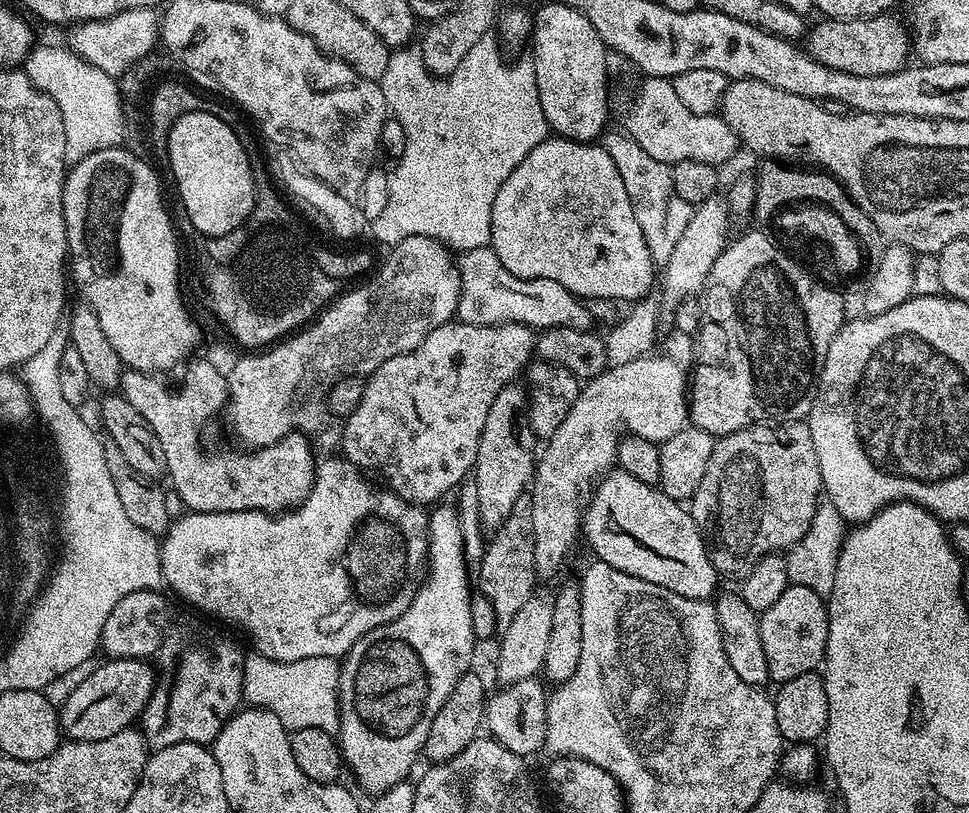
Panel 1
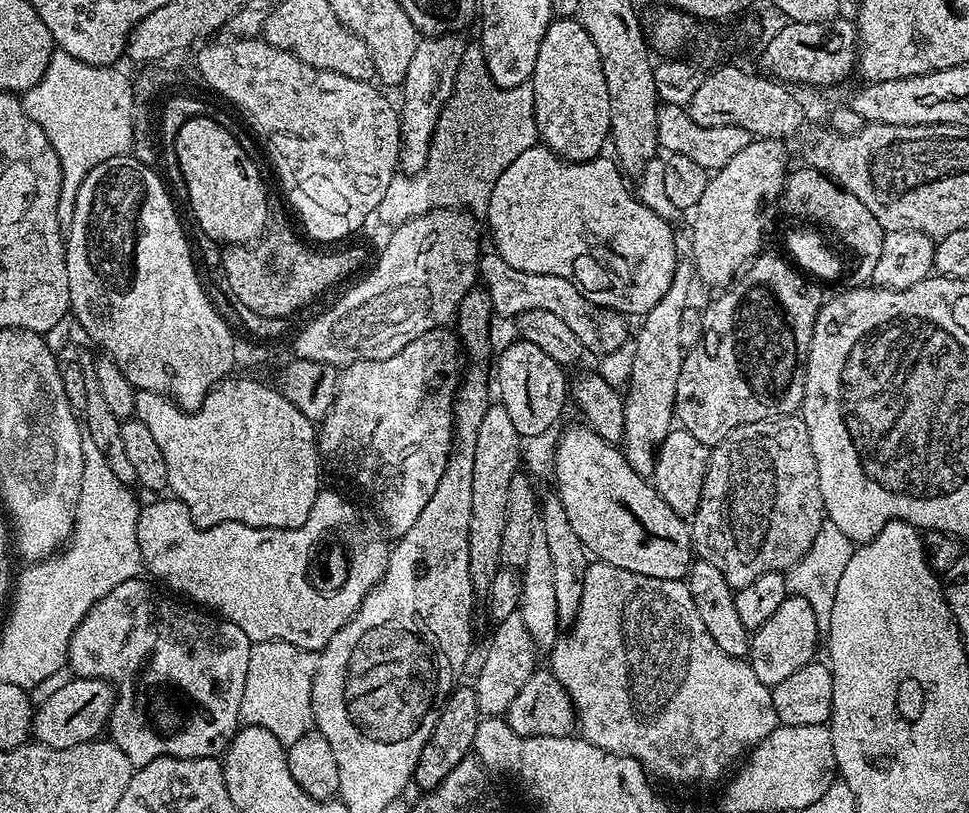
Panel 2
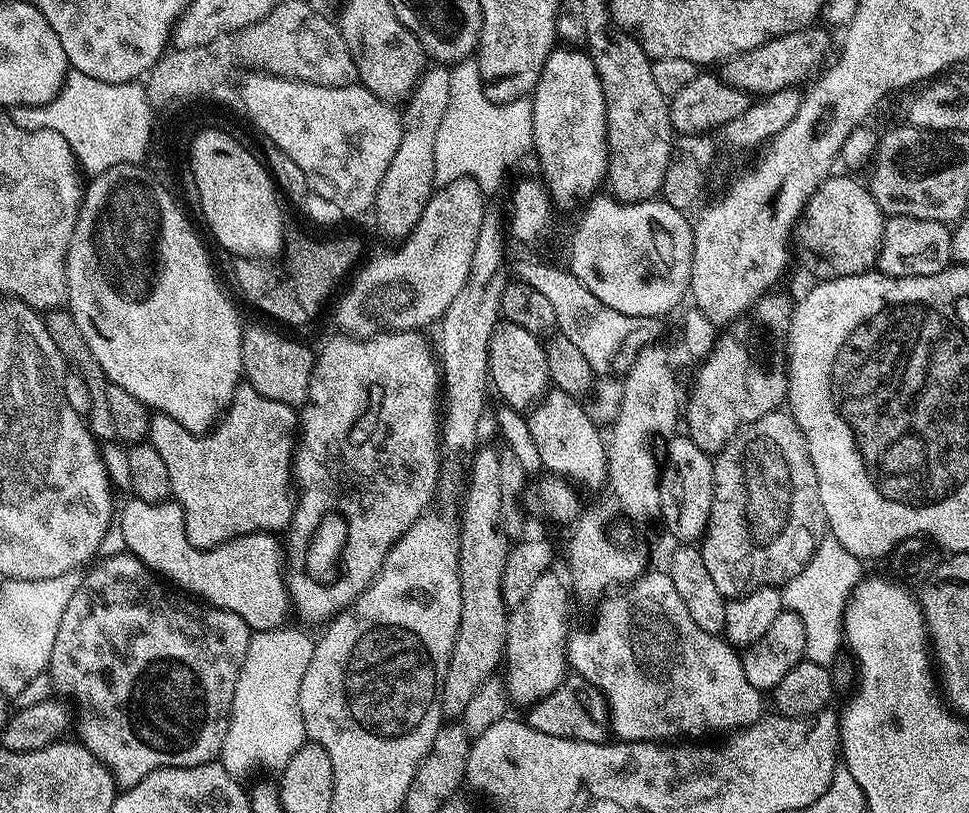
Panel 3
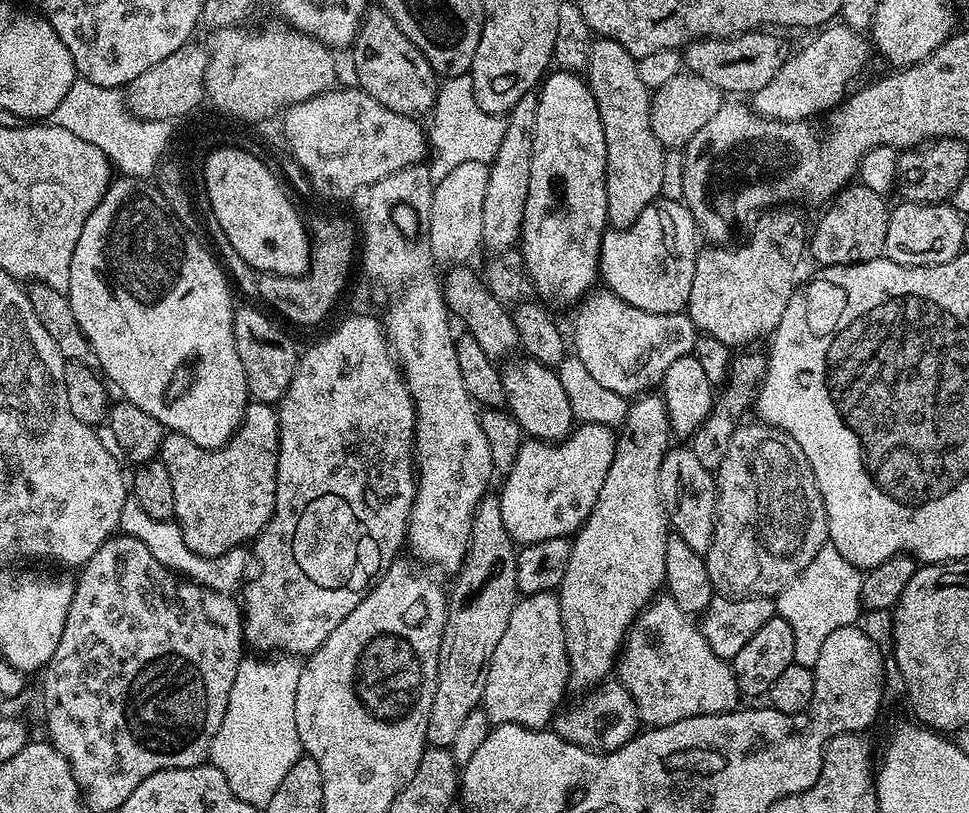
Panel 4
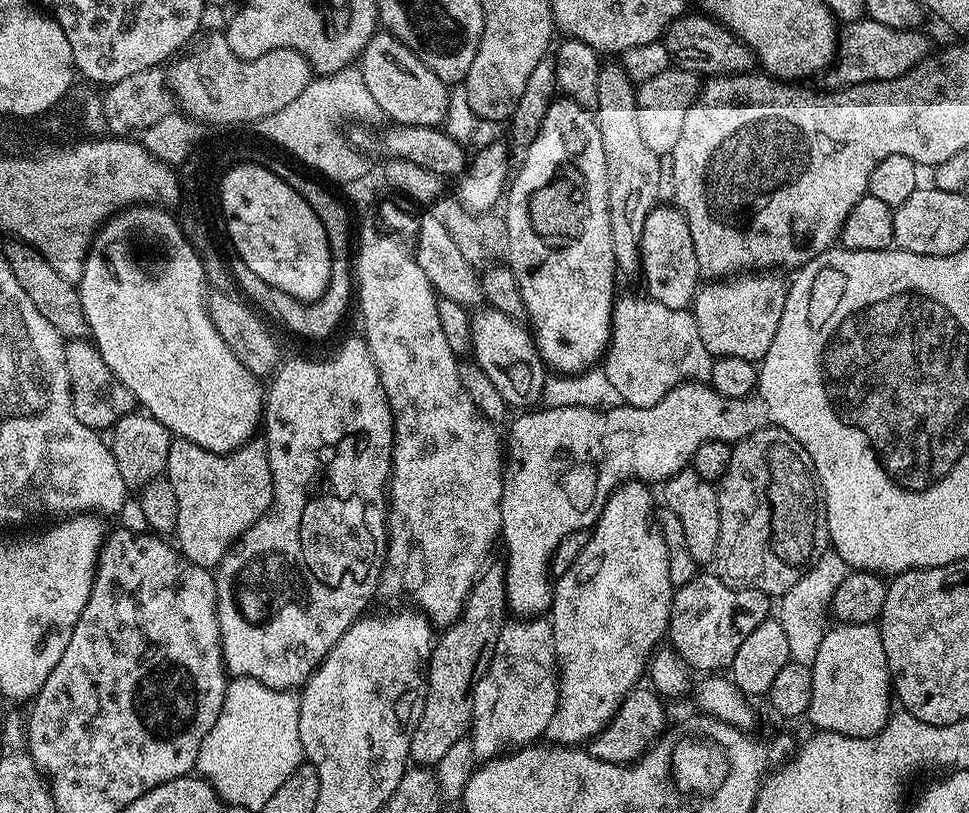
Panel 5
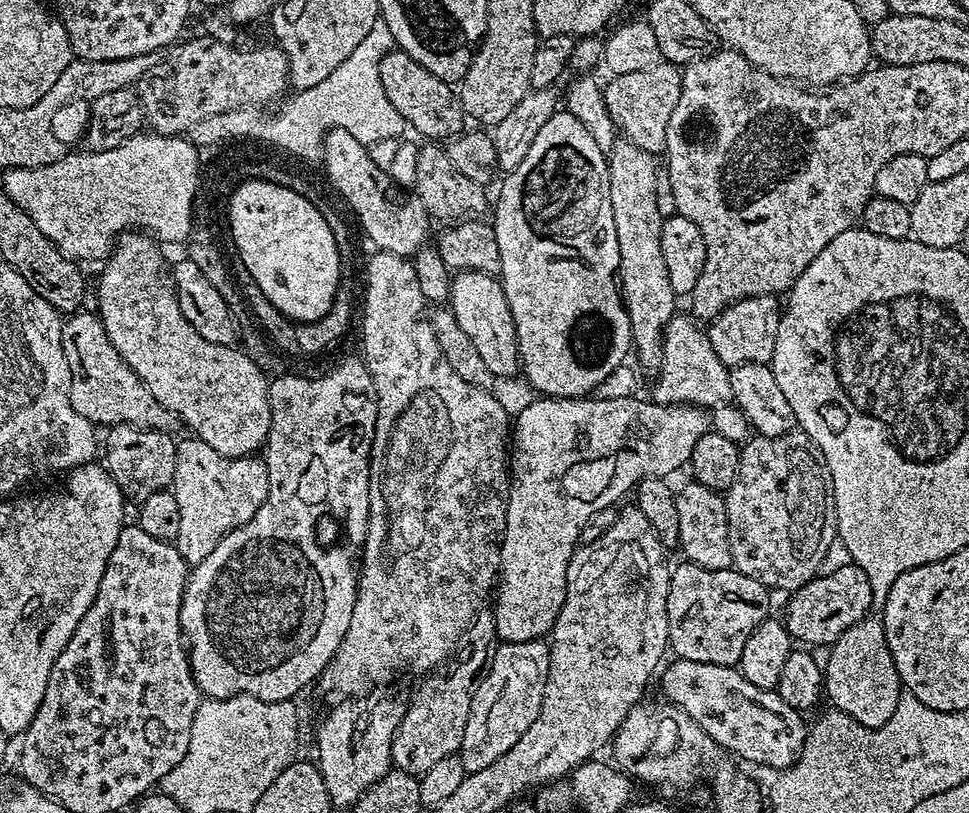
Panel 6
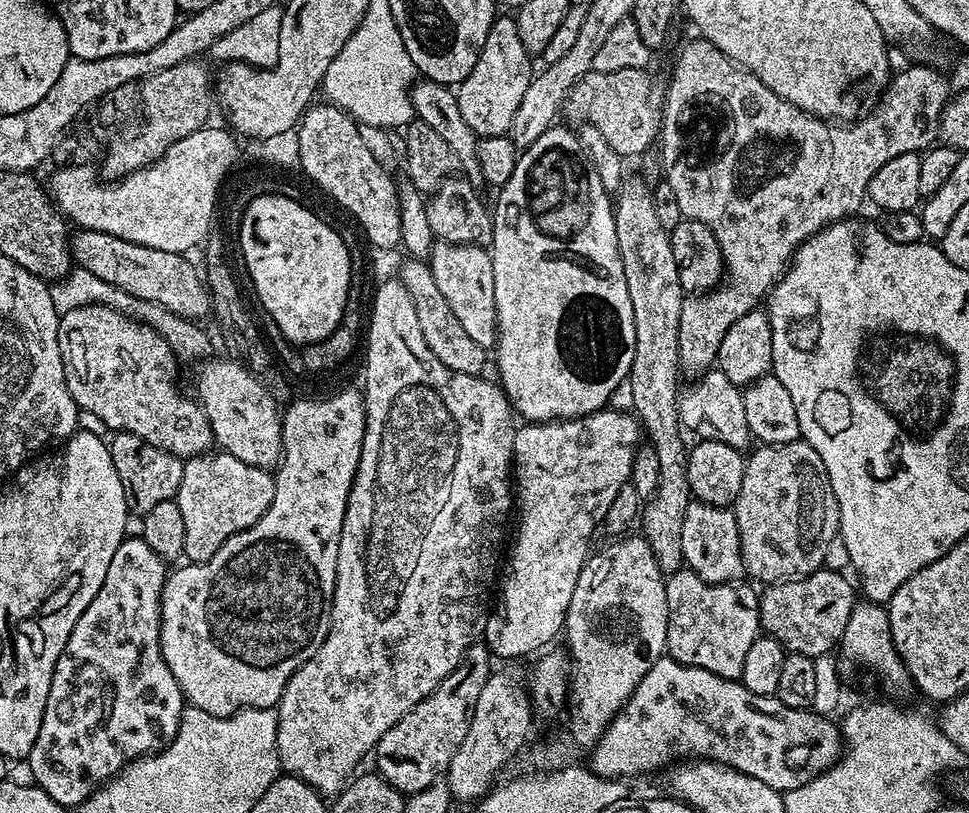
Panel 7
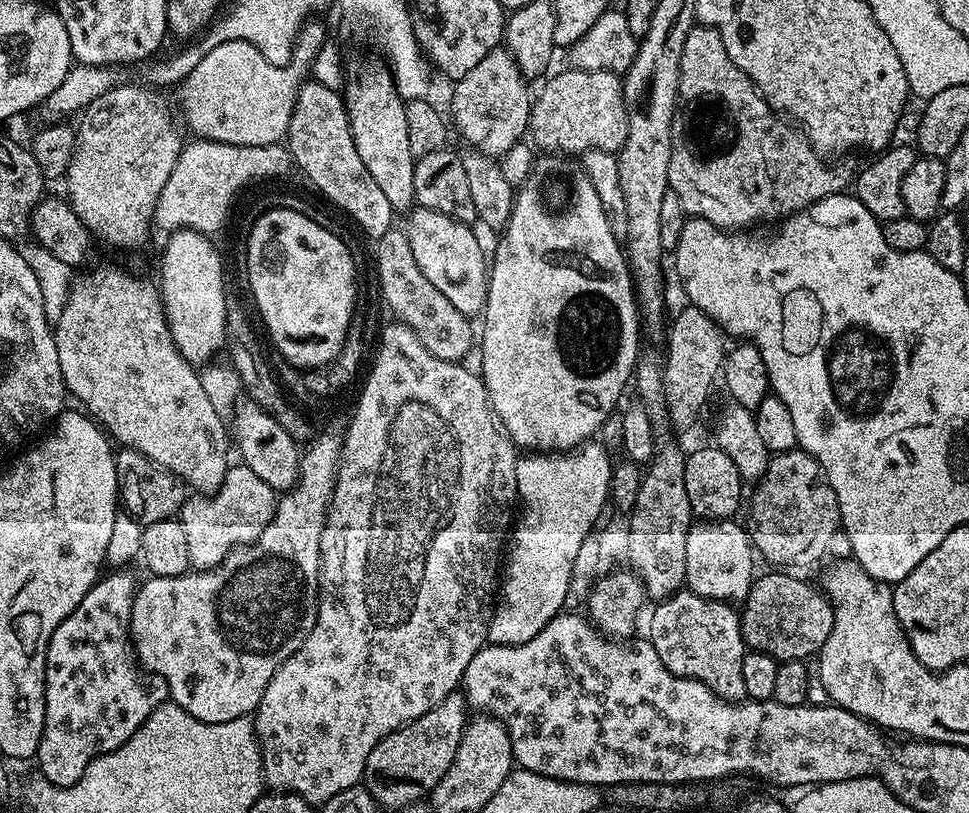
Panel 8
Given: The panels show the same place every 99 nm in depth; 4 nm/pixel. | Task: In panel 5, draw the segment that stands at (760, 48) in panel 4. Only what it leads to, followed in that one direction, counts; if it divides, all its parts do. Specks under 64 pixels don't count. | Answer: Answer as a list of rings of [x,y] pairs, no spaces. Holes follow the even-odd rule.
[[[707,14],[699,15],[679,16],[664,33],[662,41],[671,56],[671,63],[675,67],[690,70],[701,78],[739,76],[751,73],[754,68],[753,52],[720,21],[713,20]]]

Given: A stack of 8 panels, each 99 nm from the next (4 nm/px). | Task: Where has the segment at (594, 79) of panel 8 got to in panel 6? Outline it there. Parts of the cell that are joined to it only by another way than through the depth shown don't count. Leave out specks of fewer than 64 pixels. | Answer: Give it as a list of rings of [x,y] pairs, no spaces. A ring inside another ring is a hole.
[[[661,62],[650,70],[638,74],[612,76],[609,84],[603,85],[604,102],[617,133],[649,154],[663,153],[666,146],[666,126],[670,126],[670,114],[678,106],[680,97],[680,73],[677,65]]]

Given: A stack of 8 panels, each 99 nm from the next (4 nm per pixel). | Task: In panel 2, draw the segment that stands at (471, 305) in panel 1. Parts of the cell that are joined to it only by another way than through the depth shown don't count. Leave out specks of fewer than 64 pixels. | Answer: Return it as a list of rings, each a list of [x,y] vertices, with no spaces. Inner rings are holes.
[[[495,254],[485,255],[478,268],[482,273],[483,287],[492,303],[493,313],[497,317],[515,318],[530,310],[550,310],[550,314],[562,318],[562,322],[566,322],[566,326],[574,330],[578,342],[582,342],[585,350],[589,353],[597,352],[596,356],[600,358],[629,343],[629,321],[624,313],[615,312],[612,308],[598,307],[594,302],[590,302],[590,298],[584,296],[578,285],[566,278],[558,278],[554,274],[530,274],[514,270],[514,266],[510,266]]]

